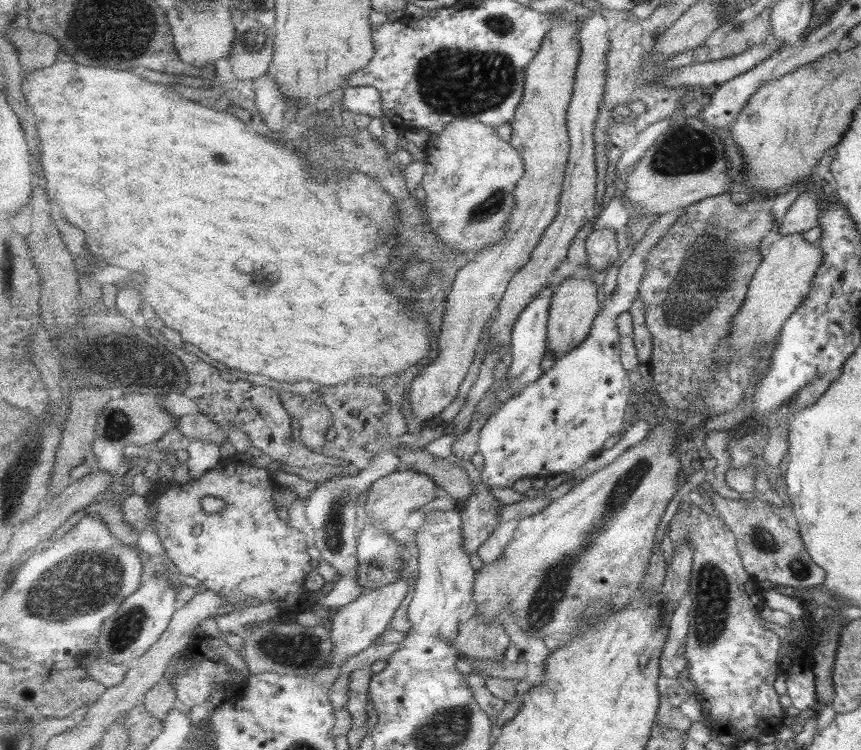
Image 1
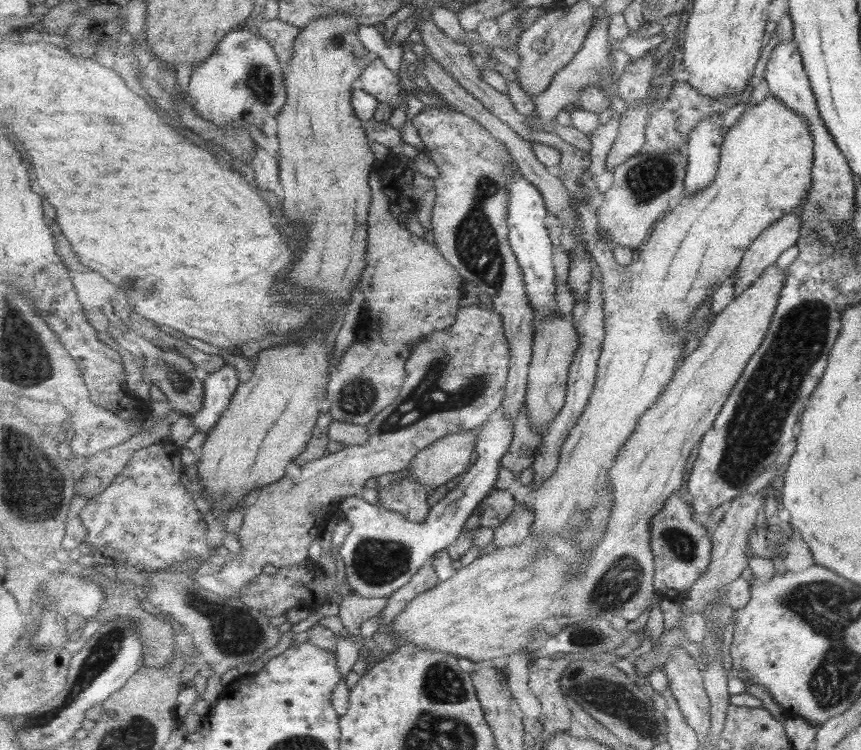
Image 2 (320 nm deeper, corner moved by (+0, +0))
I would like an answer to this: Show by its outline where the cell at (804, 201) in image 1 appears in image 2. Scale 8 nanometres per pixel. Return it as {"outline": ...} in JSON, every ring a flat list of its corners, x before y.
{"outline":[[798,212,787,213,762,232,747,249,734,280,734,295,739,297,747,291,762,274,779,260,783,250,793,246,800,229]]}

